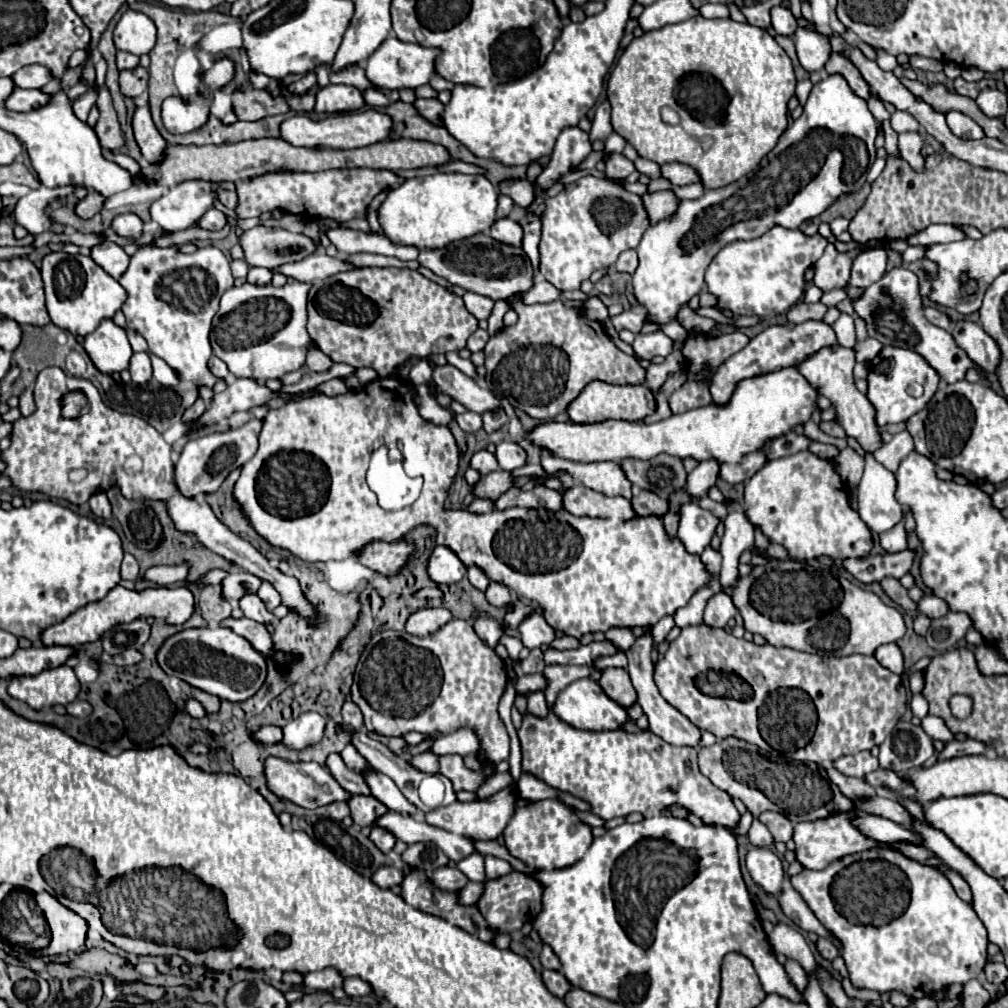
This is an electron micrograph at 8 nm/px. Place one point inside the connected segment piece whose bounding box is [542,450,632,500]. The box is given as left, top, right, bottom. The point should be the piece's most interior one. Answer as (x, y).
(607, 478)

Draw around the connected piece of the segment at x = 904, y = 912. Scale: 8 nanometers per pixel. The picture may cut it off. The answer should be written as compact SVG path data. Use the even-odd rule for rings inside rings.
M870 848L852 856L844 856L836 862L832 862L828 868L824 870L802 870L798 876L792 876L792 886L800 892L800 896L806 900L806 904L810 906L810 910L816 914L816 918L822 922L822 926L840 942L840 956L846 962L850 980L856 988L868 988L868 990L876 990L876 992L892 992L898 990L902 994L906 994L910 1000L918 1000L926 994L938 994L944 988L948 988L950 984L966 984L968 980L976 978L982 970L984 964L988 962L988 936L986 936L986 928L984 924L978 920L976 912L972 910L972 906L968 902L964 902L962 898L958 898L958 894L954 892L954 888L950 886L950 882L934 868L930 866L922 866L914 860L908 860L904 854L894 852L894 850L882 850L882 848Z

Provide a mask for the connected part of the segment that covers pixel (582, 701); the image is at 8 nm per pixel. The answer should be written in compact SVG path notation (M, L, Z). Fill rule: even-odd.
M582 678L572 684L568 684L560 694L554 704L554 712L558 714L560 720L566 720L570 726L580 728L580 730L592 730L592 732L604 732L604 730L618 730L624 724L630 722L628 710L614 702L612 698L606 696L606 692L600 688L596 680Z

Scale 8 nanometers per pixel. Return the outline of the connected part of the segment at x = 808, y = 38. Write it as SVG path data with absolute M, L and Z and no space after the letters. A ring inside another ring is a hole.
M798 26L796 34L794 34L794 42L796 42L798 60L806 72L822 70L832 54L828 36L820 34L816 30L810 30L810 28Z

